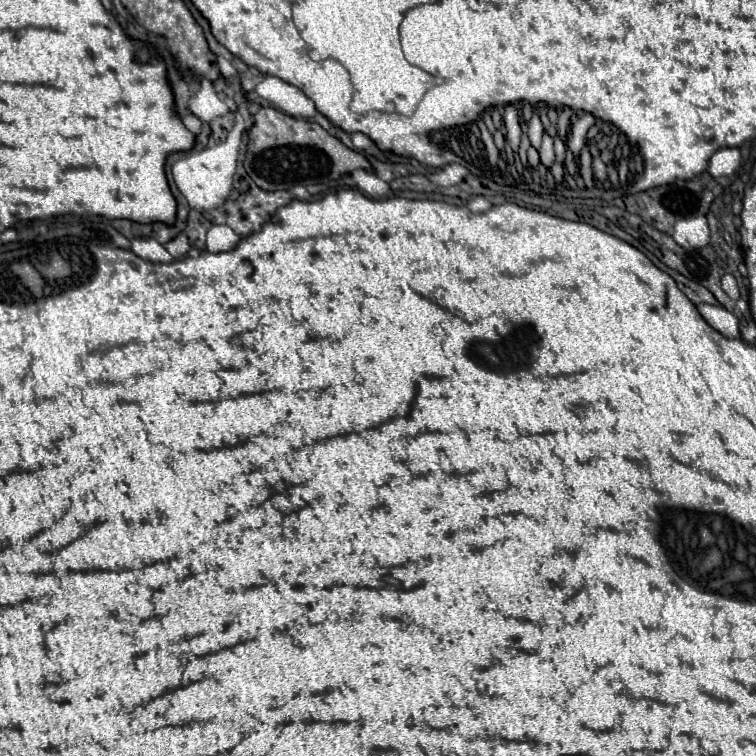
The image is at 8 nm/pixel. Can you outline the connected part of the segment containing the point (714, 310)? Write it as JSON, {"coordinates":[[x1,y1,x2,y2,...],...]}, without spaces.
{"coordinates":[[700,304,698,312,702,314,702,318,714,328,718,330,722,336,726,338,738,338,738,318,728,312,724,306,712,306,712,304]]}

